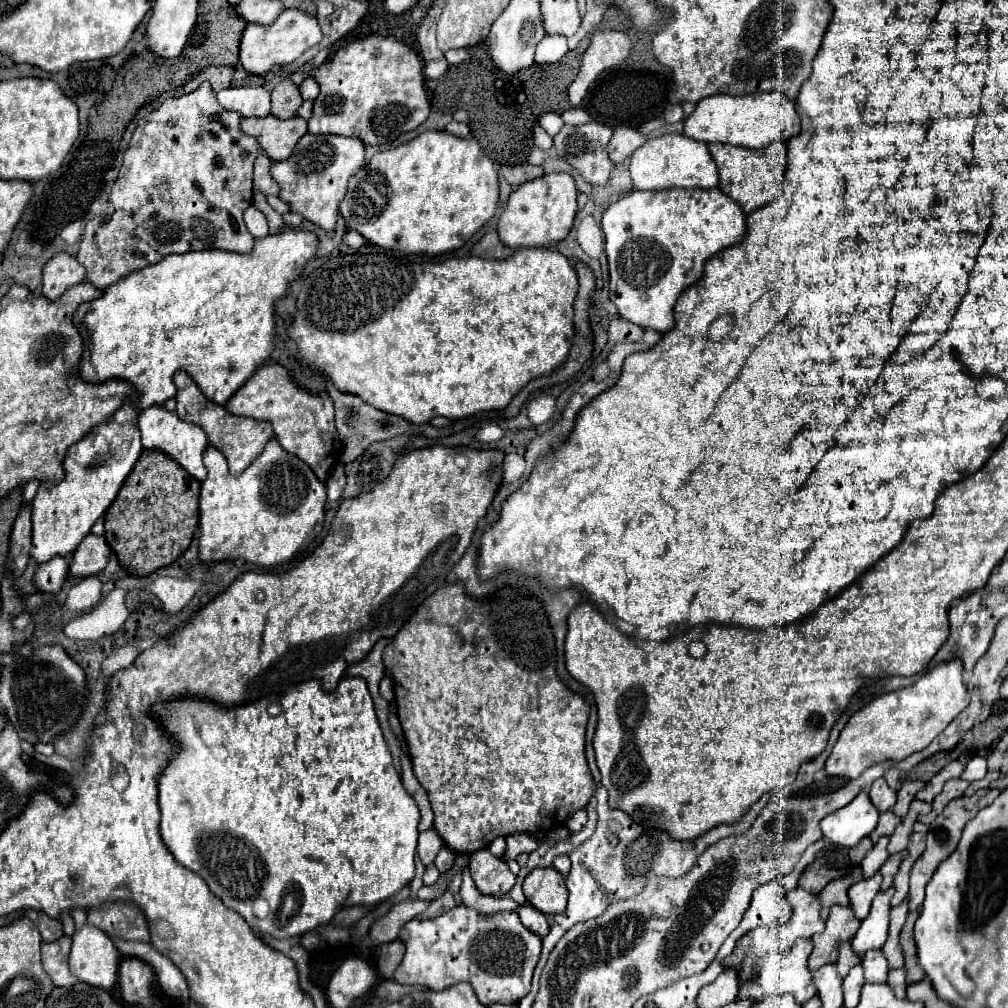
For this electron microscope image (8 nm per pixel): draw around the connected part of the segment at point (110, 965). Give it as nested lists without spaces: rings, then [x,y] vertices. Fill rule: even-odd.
[[[85,924],[81,930],[73,934],[69,966],[79,980],[95,986],[101,986],[101,980],[117,980],[117,964],[119,964],[119,950],[113,946],[111,938],[105,936],[105,932],[91,930],[91,924]]]

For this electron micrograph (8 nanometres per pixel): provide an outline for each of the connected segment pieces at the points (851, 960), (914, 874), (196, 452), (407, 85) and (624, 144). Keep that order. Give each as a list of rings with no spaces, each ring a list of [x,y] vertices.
[[[843,942],[843,944],[841,944],[841,950],[839,950],[839,958],[837,958],[837,962],[835,962],[837,972],[839,972],[841,976],[845,976],[845,974],[847,974],[855,964],[859,964],[859,962],[861,962],[861,956],[851,950],[851,944],[849,944],[849,942]]]
[[[985,788],[985,790],[977,790],[973,796],[961,796],[961,798],[955,798],[953,802],[949,802],[945,806],[945,810],[939,814],[939,818],[933,820],[933,824],[929,826],[929,834],[927,834],[927,848],[925,852],[921,854],[921,858],[915,862],[913,870],[911,870],[911,888],[909,888],[909,910],[917,910],[923,900],[925,900],[925,886],[929,884],[929,880],[933,878],[937,866],[951,854],[955,852],[957,844],[959,844],[959,838],[961,838],[961,832],[963,832],[963,826],[977,816],[977,812],[985,806],[989,806],[995,798],[999,796],[999,790],[991,790],[991,788]]]
[[[151,406],[151,408],[143,410],[139,414],[139,424],[141,424],[141,438],[143,438],[145,450],[159,450],[159,452],[167,454],[169,458],[179,462],[183,466],[183,470],[187,470],[193,478],[203,482],[203,478],[207,476],[207,470],[201,462],[201,456],[209,442],[207,442],[205,432],[199,426],[179,420],[175,412],[167,412],[163,406]]]
[[[367,36],[343,46],[333,60],[325,60],[309,72],[321,86],[319,96],[313,100],[309,132],[353,136],[375,146],[415,130],[427,120],[431,108],[421,70],[417,54],[393,36]]]
[[[619,126],[613,132],[611,142],[607,144],[607,154],[609,154],[613,164],[621,164],[625,158],[629,158],[645,142],[647,142],[647,136],[643,136],[639,130],[629,128],[629,126]]]

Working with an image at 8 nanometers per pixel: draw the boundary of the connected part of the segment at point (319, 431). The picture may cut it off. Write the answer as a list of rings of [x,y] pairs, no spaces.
[[[267,362],[255,370],[255,374],[231,396],[225,404],[231,414],[251,416],[257,420],[267,420],[273,424],[275,438],[279,444],[301,458],[319,480],[325,480],[329,470],[341,458],[341,440],[335,428],[335,410],[327,394],[307,394],[289,376],[289,372],[277,362]]]

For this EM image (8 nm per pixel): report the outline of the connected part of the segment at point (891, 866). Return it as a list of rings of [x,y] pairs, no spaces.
[[[893,854],[893,856],[889,856],[889,860],[887,860],[885,866],[881,868],[881,874],[883,874],[881,890],[887,890],[887,888],[893,884],[893,876],[897,874],[899,864],[901,864],[901,854]]]

